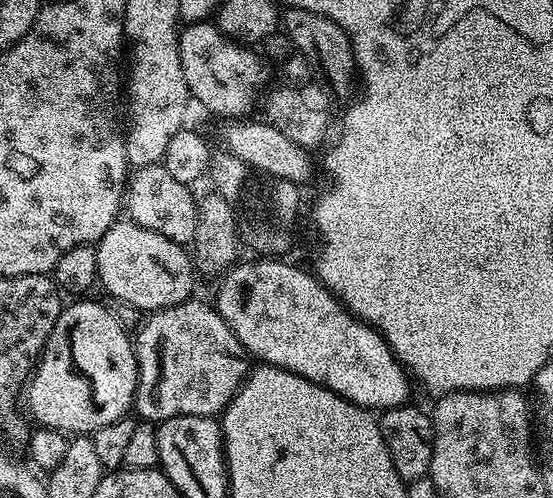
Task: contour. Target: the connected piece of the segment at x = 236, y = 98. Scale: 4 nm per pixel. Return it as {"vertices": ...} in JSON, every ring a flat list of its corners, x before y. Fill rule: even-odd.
{"vertices":[[211,22,187,24,180,31,179,53,187,91,194,99,196,96,215,118,247,118,254,113,251,112,254,108,256,111,261,93,268,87,268,65,251,52,254,51,250,47,231,40]]}

